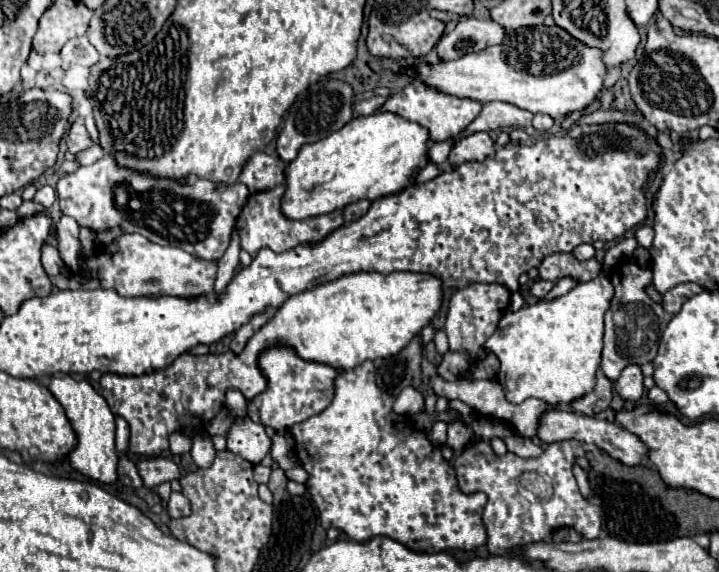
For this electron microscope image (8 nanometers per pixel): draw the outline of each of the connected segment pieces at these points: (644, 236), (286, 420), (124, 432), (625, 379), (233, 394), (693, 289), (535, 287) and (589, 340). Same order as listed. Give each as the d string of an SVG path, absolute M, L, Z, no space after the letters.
M642 224L642 226L638 226L636 232L634 232L634 238L638 240L640 246L650 246L650 244L652 244L652 238L654 238L654 230L652 230L652 226L650 226L650 224Z
M270 348L260 356L260 368L268 376L268 388L248 402L248 418L262 426L284 432L292 424L304 422L308 416L322 412L332 400L332 380L336 370L326 364L300 360L290 348Z
M118 416L118 418L116 418L116 450L118 450L118 452L126 452L126 448L128 448L128 438L130 438L128 422Z
M632 364L632 366L626 366L624 372L620 374L620 378L614 382L614 390L622 396L622 400L640 400L642 394L644 394L644 384L642 384L644 376L642 376L642 370L640 366Z
M230 390L230 392L226 394L226 406L228 406L228 410L234 412L236 416L246 416L246 400L244 400L244 396L242 396L240 392Z
M686 282L686 284L678 284L674 288L670 288L666 294L664 294L664 300L662 300L662 306L664 310L668 310L670 314L676 314L680 312L682 304L686 300L690 300L692 296L696 296L696 292L702 292L702 288L698 284L692 284L692 282Z
M534 280L528 288L528 292L534 296L534 298L544 298L550 290L552 290L554 282L548 282L548 280Z
M600 274L590 282L582 282L572 288L568 294L554 300L538 300L532 306L524 306L518 312L506 312L496 332L484 342L484 350L492 352L500 360L498 380L504 386L506 398L514 404L524 402L526 398L540 398L546 404L570 404L572 400L592 392L596 382L596 370L600 368L602 354L602 336L604 336L604 314L610 308L614 288L610 280Z

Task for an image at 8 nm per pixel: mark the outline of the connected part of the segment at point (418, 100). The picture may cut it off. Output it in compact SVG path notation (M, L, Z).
M414 82L414 84L408 84L404 90L392 94L376 112L392 112L410 122L418 122L422 128L428 130L432 142L446 142L446 140L456 138L460 132L464 132L466 126L478 116L480 108L482 108L480 102L446 96L446 94L440 94L420 82Z

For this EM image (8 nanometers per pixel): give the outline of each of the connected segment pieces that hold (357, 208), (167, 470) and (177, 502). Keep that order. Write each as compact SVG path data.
M358 200L356 204L348 204L348 206L342 210L342 214L344 214L344 222L350 224L352 220L358 220L360 216L364 216L364 212L368 212L370 204L372 204L370 200Z
M148 458L138 462L140 476L146 488L156 488L162 482L170 482L180 478L180 468L170 458Z
M172 492L166 510L168 510L170 518L182 518L182 516L188 516L188 512L190 512L188 498L186 498L182 492Z

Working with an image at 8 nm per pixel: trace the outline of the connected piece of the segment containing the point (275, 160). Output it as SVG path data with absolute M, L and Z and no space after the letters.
M254 152L246 166L242 168L238 180L248 186L250 194L284 184L286 164L278 156L268 156L264 152Z

